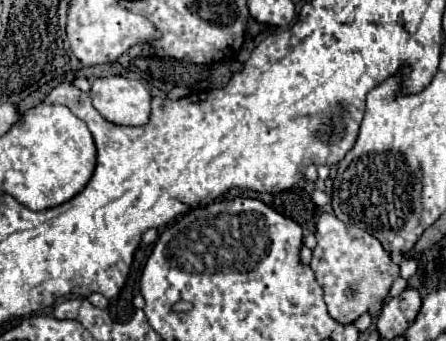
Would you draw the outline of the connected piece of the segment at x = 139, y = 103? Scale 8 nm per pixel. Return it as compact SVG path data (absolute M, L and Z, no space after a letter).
M127 77L95 79L91 87L93 107L115 125L141 127L151 117L151 93L137 81Z

